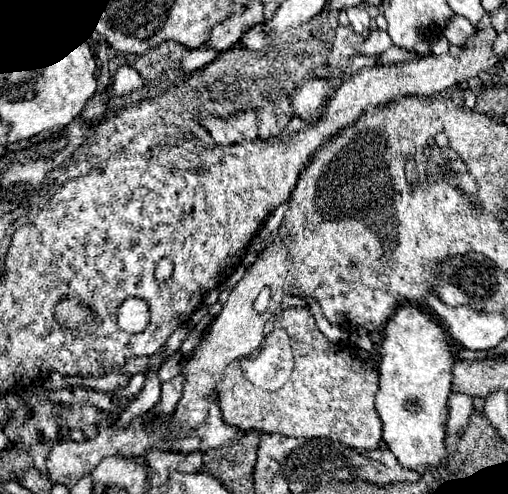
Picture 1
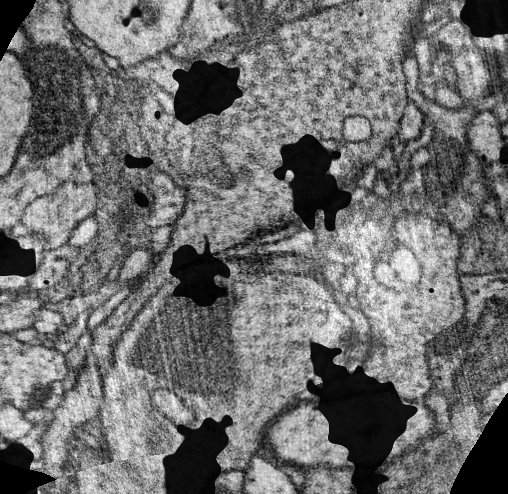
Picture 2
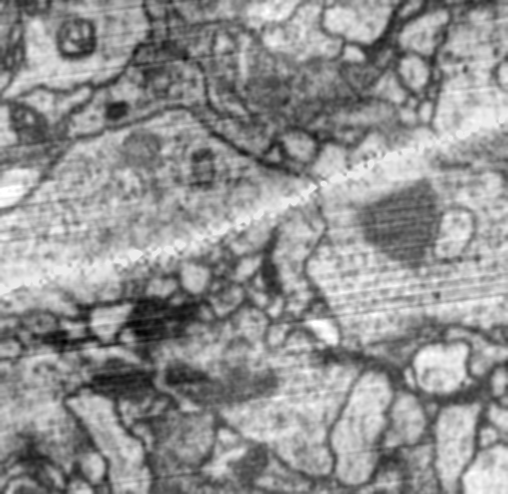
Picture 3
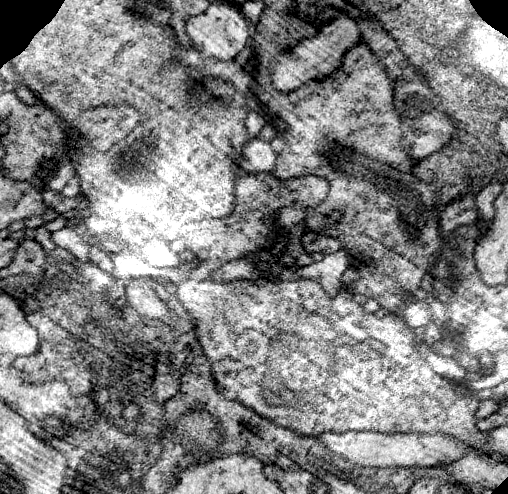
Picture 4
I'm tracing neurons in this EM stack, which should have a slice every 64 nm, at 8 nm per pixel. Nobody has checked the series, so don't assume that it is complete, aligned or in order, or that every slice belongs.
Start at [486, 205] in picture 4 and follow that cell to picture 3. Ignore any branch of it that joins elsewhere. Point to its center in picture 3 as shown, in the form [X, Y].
[142, 429]

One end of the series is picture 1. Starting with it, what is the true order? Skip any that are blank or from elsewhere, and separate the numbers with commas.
1, 2, 3, 4

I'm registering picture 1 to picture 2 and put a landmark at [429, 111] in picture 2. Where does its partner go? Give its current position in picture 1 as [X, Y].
[103, 408]

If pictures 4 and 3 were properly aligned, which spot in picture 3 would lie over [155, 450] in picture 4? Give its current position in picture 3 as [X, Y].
[177, 24]

